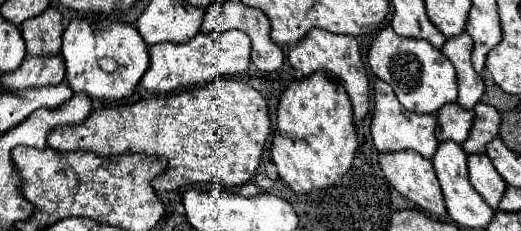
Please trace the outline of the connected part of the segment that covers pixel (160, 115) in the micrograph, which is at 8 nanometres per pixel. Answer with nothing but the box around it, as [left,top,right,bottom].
[47,78,271,192]

